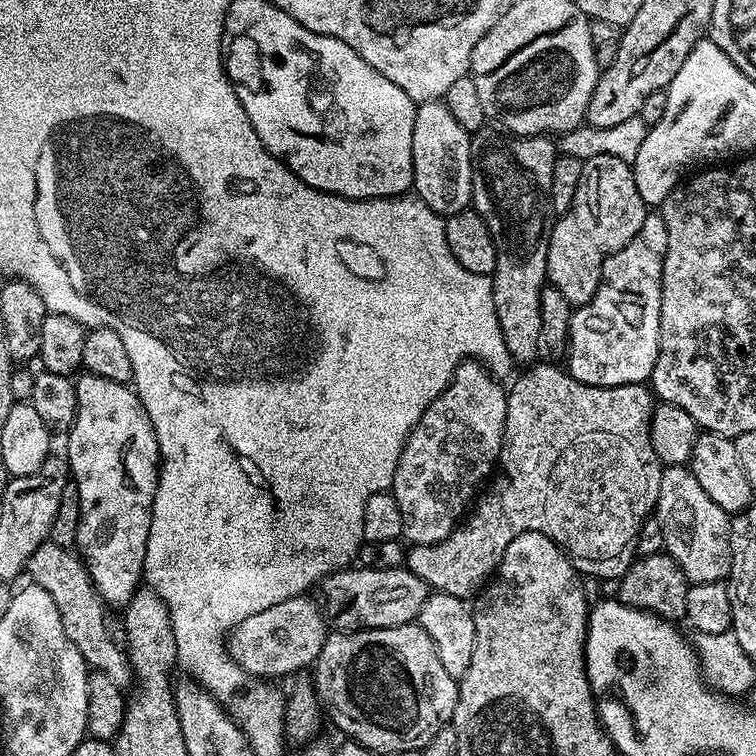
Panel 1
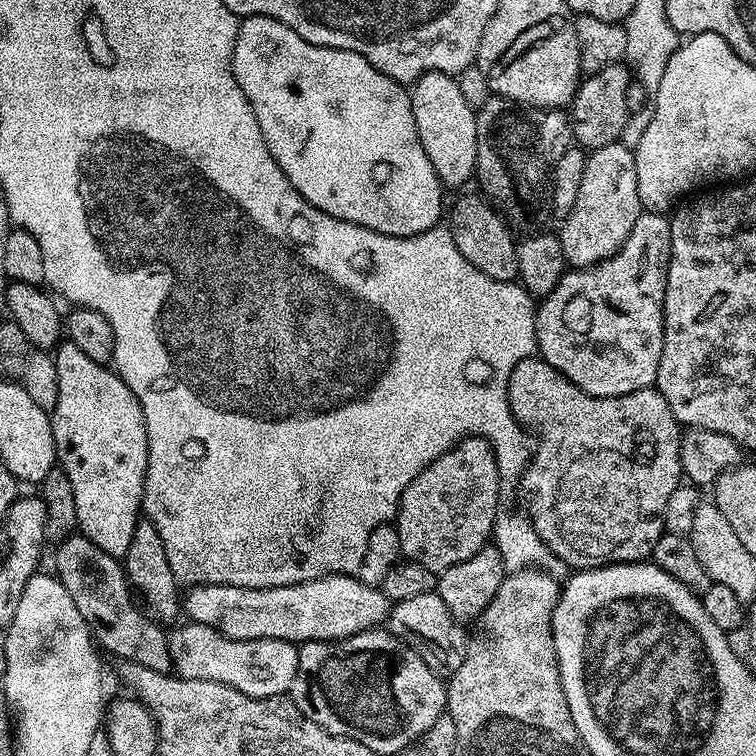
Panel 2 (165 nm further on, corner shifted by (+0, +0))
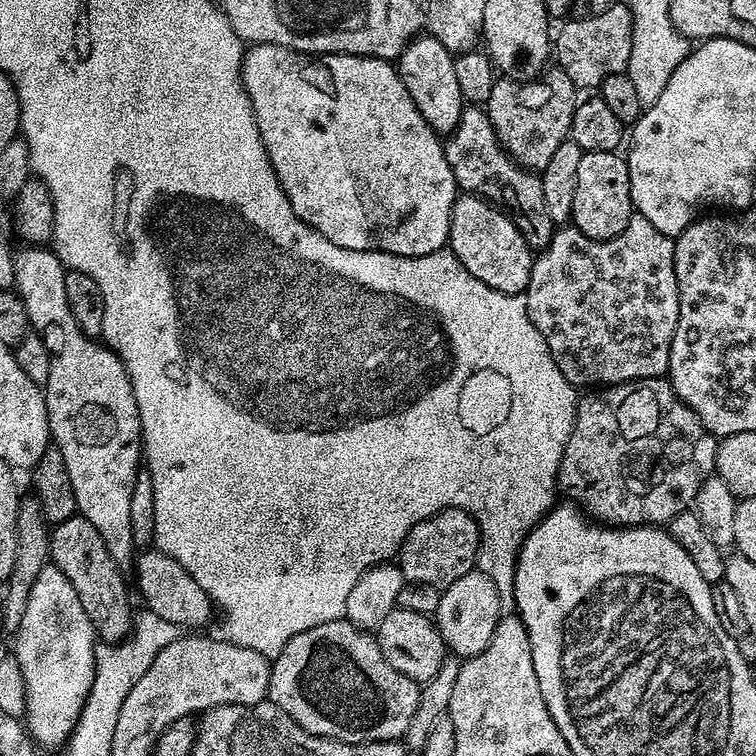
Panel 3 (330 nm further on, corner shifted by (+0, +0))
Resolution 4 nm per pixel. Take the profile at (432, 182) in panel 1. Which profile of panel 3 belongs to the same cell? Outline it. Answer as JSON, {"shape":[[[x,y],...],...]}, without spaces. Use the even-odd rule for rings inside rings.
{"shape":[[[421,34],[409,40],[404,47],[404,53],[398,61],[398,71],[404,77],[410,98],[414,98],[414,106],[418,106],[418,114],[426,118],[437,134],[451,134],[466,107],[462,90],[458,90],[458,77],[454,75],[453,53],[448,52],[438,38]]]}

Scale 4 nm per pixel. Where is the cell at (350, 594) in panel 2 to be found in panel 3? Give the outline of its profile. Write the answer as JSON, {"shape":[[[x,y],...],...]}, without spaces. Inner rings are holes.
{"shape":[[[144,550],[135,557],[136,588],[144,599],[149,613],[157,621],[168,624],[181,624],[184,630],[200,630],[214,613],[214,605],[209,600],[206,590],[194,582],[194,578],[177,560],[159,550]],[[152,551],[152,552],[148,552]],[[144,552],[144,553],[142,553]],[[141,555],[141,556],[140,556]]]}

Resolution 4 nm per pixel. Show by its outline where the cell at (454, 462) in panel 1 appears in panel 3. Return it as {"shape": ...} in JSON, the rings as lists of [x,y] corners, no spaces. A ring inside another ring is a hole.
{"shape":[[[444,508],[441,512],[436,512],[430,518],[415,524],[410,530],[410,534],[406,534],[398,553],[398,567],[407,583],[429,584],[443,590],[447,588],[450,582],[462,578],[462,574],[471,572],[476,568],[479,545],[480,528],[476,525],[475,518],[461,508]]]}

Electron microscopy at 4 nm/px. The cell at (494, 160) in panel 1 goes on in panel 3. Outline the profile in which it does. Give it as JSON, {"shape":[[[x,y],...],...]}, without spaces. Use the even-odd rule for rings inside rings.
{"shape":[[[558,66],[549,67],[535,80],[497,79],[486,111],[494,126],[494,134],[509,156],[523,168],[543,170],[554,150],[569,139],[574,110],[578,103],[578,89]]]}

